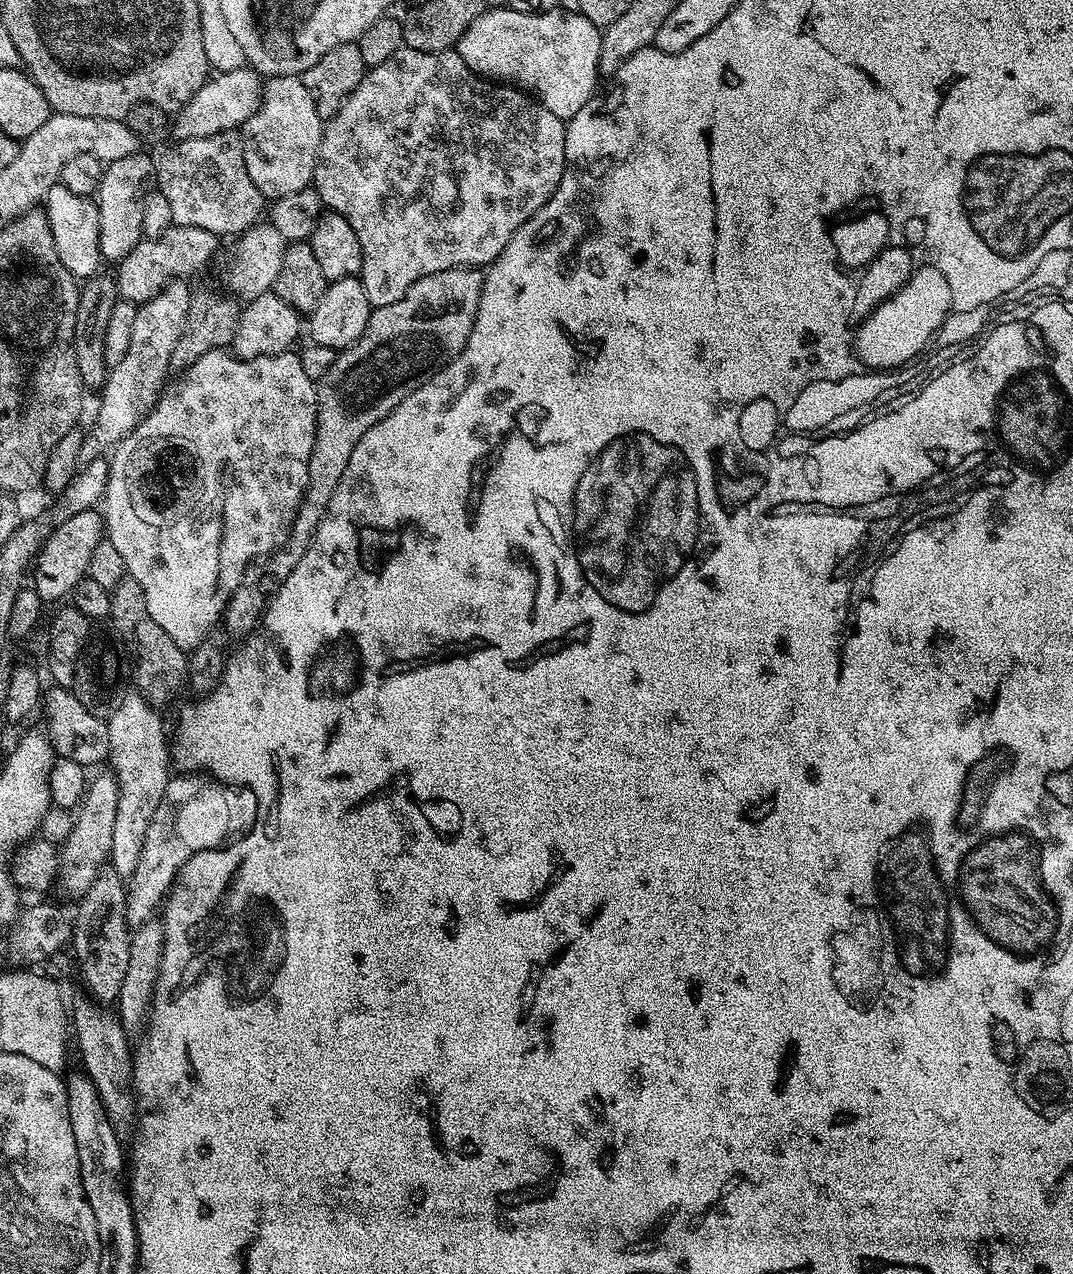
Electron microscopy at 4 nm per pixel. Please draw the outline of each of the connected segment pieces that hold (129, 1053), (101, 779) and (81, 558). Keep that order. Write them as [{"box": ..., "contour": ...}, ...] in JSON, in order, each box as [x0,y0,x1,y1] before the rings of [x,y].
[{"box":[70,994,137,1133],"contour":[[[81,994],[70,1002],[70,1028],[76,1031],[76,1044],[80,1047],[83,1071],[94,1082],[104,1103],[104,1109],[117,1133],[131,1129],[137,1115],[136,1097],[132,1086],[133,1051],[128,1048],[129,1035],[120,1024],[119,1015],[111,1007],[95,1002],[91,996]]]},{"box":[58,771,118,898],"contour":[[[111,771],[87,781],[84,799],[74,816],[70,838],[59,849],[58,888],[68,896],[79,898],[92,885],[94,878],[105,871],[110,860],[110,842],[114,842],[114,814],[118,814],[118,782]]]},{"box":[30,511,105,602],"contour":[[[99,511],[73,512],[65,515],[60,525],[53,527],[44,544],[35,556],[30,568],[30,584],[40,599],[45,602],[67,597],[78,586],[82,577],[87,576],[90,557],[94,555],[94,546],[105,539],[104,518]]]}]

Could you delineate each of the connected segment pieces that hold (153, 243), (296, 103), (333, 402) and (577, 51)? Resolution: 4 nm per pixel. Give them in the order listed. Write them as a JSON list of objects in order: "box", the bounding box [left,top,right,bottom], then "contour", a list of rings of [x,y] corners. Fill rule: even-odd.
[{"box":[114,226,218,305],"contour":[[[175,226],[166,230],[166,234],[157,240],[141,239],[126,258],[119,261],[117,272],[114,272],[117,293],[131,304],[142,305],[158,295],[172,280],[189,278],[200,272],[212,260],[216,252],[218,238],[210,230],[198,230],[198,226]]]},{"box":[242,76,325,201],"contour":[[[269,76],[263,81],[261,104],[243,124],[242,139],[246,174],[250,174],[254,186],[258,186],[265,198],[269,201],[286,198],[286,194],[295,194],[296,191],[311,185],[324,126],[325,121],[320,119],[314,98],[310,98],[310,90],[306,90],[300,76]]]},{"box":[222,268,483,638],"contour":[[[451,268],[439,271],[438,274],[427,275],[426,278],[414,282],[410,289],[406,290],[406,294],[390,306],[373,309],[366,330],[350,347],[341,349],[337,353],[330,370],[316,384],[318,431],[308,467],[308,491],[304,493],[292,529],[288,531],[282,547],[263,562],[249,567],[244,574],[243,585],[228,599],[222,617],[222,628],[225,628],[230,635],[247,638],[256,631],[264,618],[264,609],[268,607],[270,594],[275,592],[281,582],[291,574],[294,566],[298,566],[302,554],[306,554],[306,550],[312,545],[316,527],[328,508],[328,499],[334,494],[336,483],[342,478],[358,439],[362,438],[371,426],[380,422],[402,398],[412,393],[420,384],[424,384],[437,369],[444,367],[464,348],[473,328],[474,318],[477,316],[482,284],[483,273],[471,268]]]},{"box":[455,10,602,118],"contour":[[[486,10],[478,18],[474,18],[474,22],[470,22],[466,34],[462,34],[455,47],[462,62],[473,68],[478,76],[515,86],[531,94],[542,106],[546,106],[546,110],[550,110],[550,114],[561,118],[578,114],[578,110],[597,95],[596,83],[601,83],[602,80],[598,63],[597,24],[585,20],[578,10],[539,12],[529,16],[511,10],[503,11]]]}]

